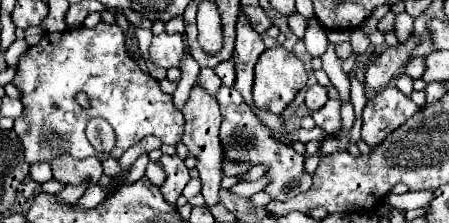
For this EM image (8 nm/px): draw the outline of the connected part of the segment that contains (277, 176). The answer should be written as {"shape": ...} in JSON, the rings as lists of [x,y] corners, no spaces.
{"shape":[[[221,86],[219,92],[215,94],[215,100],[221,106],[223,114],[223,124],[221,124],[221,142],[225,144],[225,160],[235,160],[235,162],[249,162],[249,164],[265,164],[269,166],[267,176],[271,178],[271,184],[265,188],[275,200],[291,200],[293,196],[305,192],[311,184],[311,176],[305,174],[303,164],[305,158],[297,154],[291,146],[279,144],[271,138],[271,130],[267,130],[257,116],[253,116],[253,110],[241,100],[241,94],[235,88]]]}

